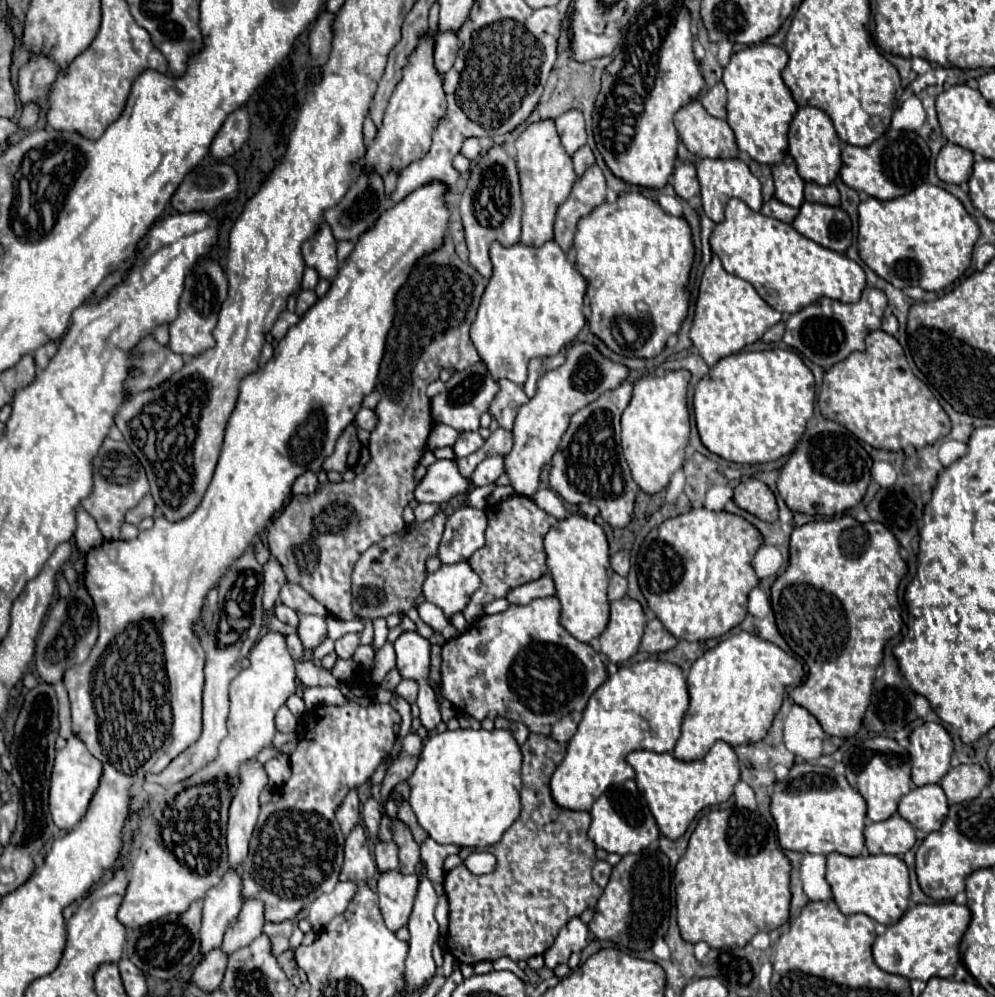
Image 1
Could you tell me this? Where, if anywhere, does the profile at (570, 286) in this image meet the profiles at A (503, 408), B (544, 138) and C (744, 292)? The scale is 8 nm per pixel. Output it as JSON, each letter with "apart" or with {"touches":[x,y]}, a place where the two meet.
{"A":{"touches":[510,381]},"B":{"touches":[535,246]},"C":"apart"}

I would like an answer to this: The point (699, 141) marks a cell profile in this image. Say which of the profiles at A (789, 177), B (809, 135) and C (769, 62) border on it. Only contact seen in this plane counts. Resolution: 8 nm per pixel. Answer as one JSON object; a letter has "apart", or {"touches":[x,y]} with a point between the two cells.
{"A":"apart","B":"apart","C":{"touches":[734,136]}}

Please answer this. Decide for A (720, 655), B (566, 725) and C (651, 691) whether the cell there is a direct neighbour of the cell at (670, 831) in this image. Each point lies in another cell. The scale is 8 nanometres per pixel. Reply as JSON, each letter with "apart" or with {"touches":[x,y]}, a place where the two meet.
{"A":{"touches":[705,755]},"B":"apart","C":{"touches":[641,749]}}

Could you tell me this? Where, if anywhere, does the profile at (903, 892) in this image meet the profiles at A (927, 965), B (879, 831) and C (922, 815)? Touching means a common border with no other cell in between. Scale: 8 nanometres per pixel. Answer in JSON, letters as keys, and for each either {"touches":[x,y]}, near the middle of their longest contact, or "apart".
{"A":{"touches":[900,918]},"B":{"touches":[883,853]},"C":"apart"}

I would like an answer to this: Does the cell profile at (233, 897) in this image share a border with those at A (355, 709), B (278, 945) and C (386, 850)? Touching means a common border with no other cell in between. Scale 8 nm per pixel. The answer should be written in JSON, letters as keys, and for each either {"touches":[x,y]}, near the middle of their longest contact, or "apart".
{"A":{"touches":[240,885]},"B":"apart","C":"apart"}

